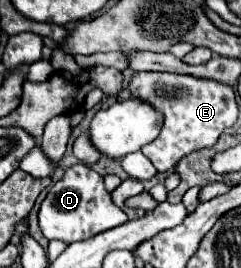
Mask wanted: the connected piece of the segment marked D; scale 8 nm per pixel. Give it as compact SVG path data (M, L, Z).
M77 163L65 171L65 175L49 189L39 209L41 233L51 241L59 239L67 245L89 239L101 231L117 227L127 221L127 215L111 201L109 191L103 187L103 177L91 167Z

